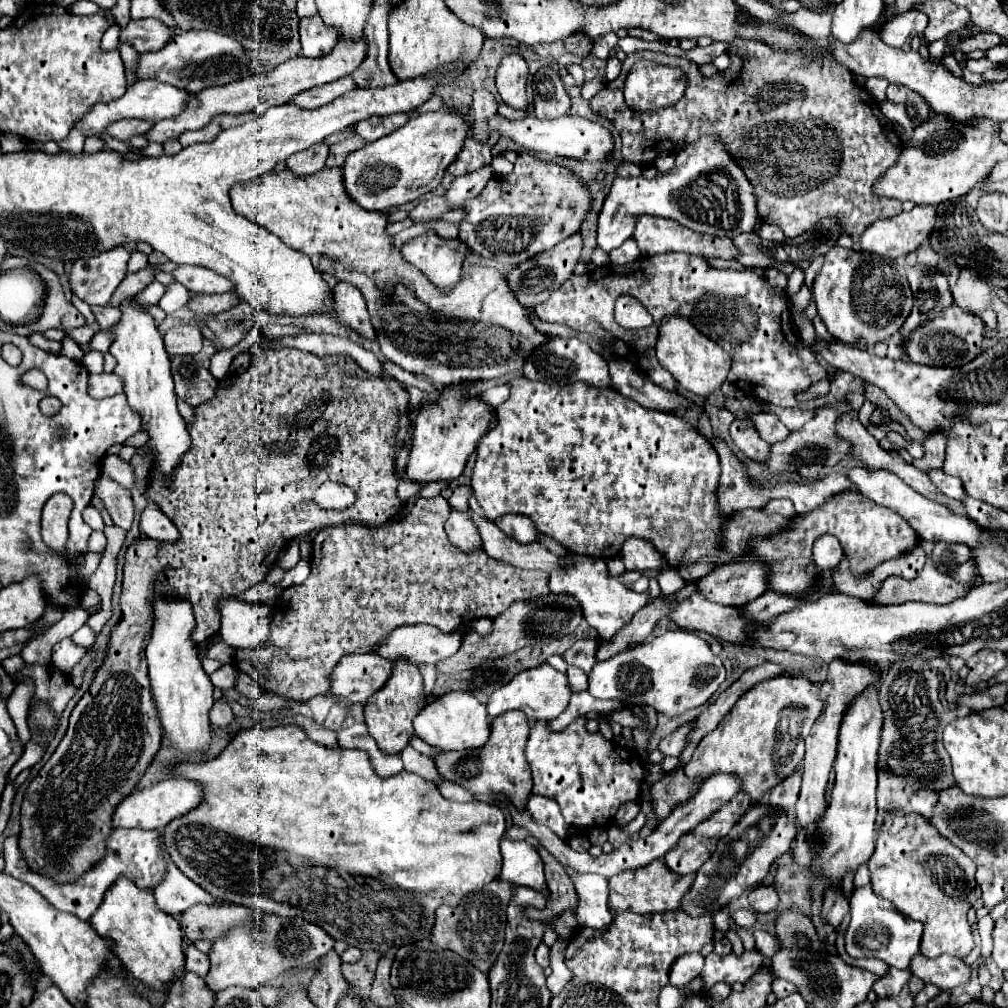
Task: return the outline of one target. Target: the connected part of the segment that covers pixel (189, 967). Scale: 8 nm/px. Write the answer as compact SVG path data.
M190 945L186 949L186 971L204 977L208 973L208 955L204 955L194 945Z

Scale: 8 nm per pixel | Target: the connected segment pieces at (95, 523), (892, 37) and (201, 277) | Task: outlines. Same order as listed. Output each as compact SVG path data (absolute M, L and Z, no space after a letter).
M90 505L84 509L84 521L86 521L92 529L100 529L100 531L104 529L104 521L102 521L100 513L98 513L94 507L90 507Z
M908 11L908 13L902 13L902 15L896 15L894 19L886 21L880 29L880 39L890 45L890 47L902 47L906 43L908 37L912 37L914 33L916 35L922 35L924 29L928 25L928 17L922 13L922 11Z
M178 265L172 271L172 277L192 293L226 293L226 291L234 291L234 285L226 277L214 273L206 267L202 269L202 267L194 267L194 265Z

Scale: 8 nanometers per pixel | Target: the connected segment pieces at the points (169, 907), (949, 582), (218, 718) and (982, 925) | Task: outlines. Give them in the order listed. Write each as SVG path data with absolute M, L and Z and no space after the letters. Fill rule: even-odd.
M166 853L166 861L168 861L168 877L154 889L158 909L162 909L164 913L170 913L170 915L180 915L186 909L190 909L194 903L208 903L208 905L224 903L222 899L208 895L194 881L186 879L180 873L180 869L172 863L168 853Z
M921 541L920 546L926 551L927 561L922 573L916 579L904 577L888 577L874 603L882 605L898 605L906 601L922 601L922 603L950 603L962 595L966 595L974 585L962 585L962 581L954 581L954 577L938 573L930 561L933 542Z
M218 701L210 709L210 723L216 725L216 727L226 727L232 719L234 719L234 715L232 715L230 705L226 701Z
M990 914L978 919L978 931L981 939L981 959L990 956L993 949L992 931L994 928L994 920Z

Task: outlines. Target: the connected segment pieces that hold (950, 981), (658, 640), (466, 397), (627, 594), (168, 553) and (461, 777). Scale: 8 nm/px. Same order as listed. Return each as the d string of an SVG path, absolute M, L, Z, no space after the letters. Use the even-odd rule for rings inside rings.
M920 953L914 957L914 961L910 961L908 969L912 975L920 977L924 983L932 983L944 991L952 991L958 985L966 985L972 973L972 967L958 957L926 959Z
M668 631L660 637L650 637L642 645L626 649L608 661L596 663L588 675L588 691L596 699L618 701L622 699L620 687L628 687L628 705L648 705L668 717L678 717L686 709L706 705L724 677L726 669L712 653L708 641L690 631ZM704 665L714 669L700 669ZM670 675L674 681L666 681Z
M446 387L444 399L428 403L420 409L414 423L410 459L406 465L406 477L412 483L426 485L430 481L452 481L460 477L466 459L476 449L480 437L488 431L492 419L492 407L476 399L476 389Z
M566 553L566 565L554 571L556 573L550 575L550 581L548 581L550 591L572 595L582 605L582 615L588 621L588 625L600 633L600 639L614 637L626 623L630 623L634 613L648 603L648 597L646 597L648 593L636 593L624 587L618 579L610 577L606 561L600 557Z
M278 347L260 355L252 355L252 365L246 373L236 375L230 373L226 379L222 379L218 383L218 391L216 397L194 409L196 417L194 417L194 425L188 425L190 437L192 437L192 449L184 455L182 465L174 471L174 489L166 485L164 479L160 477L150 477L150 487L148 487L148 499L152 499L154 503L158 503L158 507L174 521L174 525L180 529L180 539L176 543L162 543L162 541L144 541L138 539L136 545L132 545L126 551L126 563L124 563L124 587L122 587L122 597L120 597L120 605L122 605L122 621L116 625L116 629L112 631L110 637L110 651L106 657L106 663L98 669L88 693L78 701L78 705L72 711L70 717L70 725L68 731L62 739L62 743L58 745L58 749L54 751L54 755L48 759L48 763L40 769L38 777L32 779L32 783L26 789L24 801L22 801L22 831L20 831L20 849L24 853L24 859L28 861L28 865L34 865L36 871L44 877L50 877L58 883L70 883L76 881L82 873L86 873L94 863L98 863L104 853L106 853L106 837L112 831L112 813L116 809L116 805L134 791L136 783L140 781L140 777L144 775L146 767L150 765L150 761L154 759L160 741L162 741L162 729L158 725L158 717L150 717L150 681L148 681L148 669L146 669L146 659L144 659L144 647L148 645L150 639L150 631L152 631L152 621L154 621L154 593L158 595L166 595L166 597L184 597L190 599L192 607L194 607L194 615L196 615L196 629L194 629L194 643L202 643L206 639L210 639L212 635L218 633L220 629L220 613L218 613L218 599L220 597L234 597L250 587L254 587L256 583L264 581L264 577L268 575L270 569L274 569L278 565L278 553L282 551L282 547L298 537L298 535L306 535L310 531L320 531L324 527L330 525L346 525L346 523L358 523L358 525L368 525L368 527L378 527L384 525L388 521L392 521L400 511L402 511L402 501L396 495L396 485L398 485L398 477L394 473L394 463L396 463L396 451L398 445L404 443L410 435L410 417L408 417L408 391L396 381L396 379L386 379L386 377L372 377L370 373L362 371L356 361L352 361L352 357L344 357L344 355L330 355L330 357L316 357L310 353L302 353L298 349L288 349L288 347ZM326 481L340 481L348 487L352 487L358 495L356 503L352 505L352 509L346 511L322 511L316 507L316 503L312 501L314 491L326 483Z
M508 711L492 721L492 733L484 747L474 751L460 751L460 753L436 753L434 765L442 779L470 789L472 793L476 793L476 797L502 795L518 811L522 811L532 793L532 781L530 781L532 773L524 755L528 735L530 735L530 727L526 715L518 711Z

